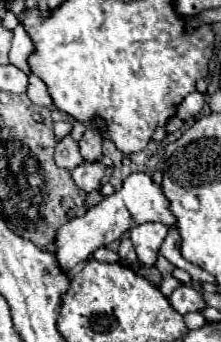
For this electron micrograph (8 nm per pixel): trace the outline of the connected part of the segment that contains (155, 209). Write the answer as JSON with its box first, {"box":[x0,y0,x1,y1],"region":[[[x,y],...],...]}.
{"box":[54,173,176,273],"region":[[[132,173],[124,181],[122,191],[116,191],[110,197],[104,197],[98,205],[90,207],[82,217],[70,219],[64,227],[60,227],[56,243],[54,243],[56,259],[66,273],[74,273],[76,265],[82,265],[84,261],[88,261],[90,255],[98,247],[104,247],[104,245],[120,239],[132,227],[150,223],[150,221],[164,223],[166,227],[176,227],[176,217],[170,211],[170,201],[166,199],[162,187],[158,183],[154,183],[152,177],[146,173]]]}

